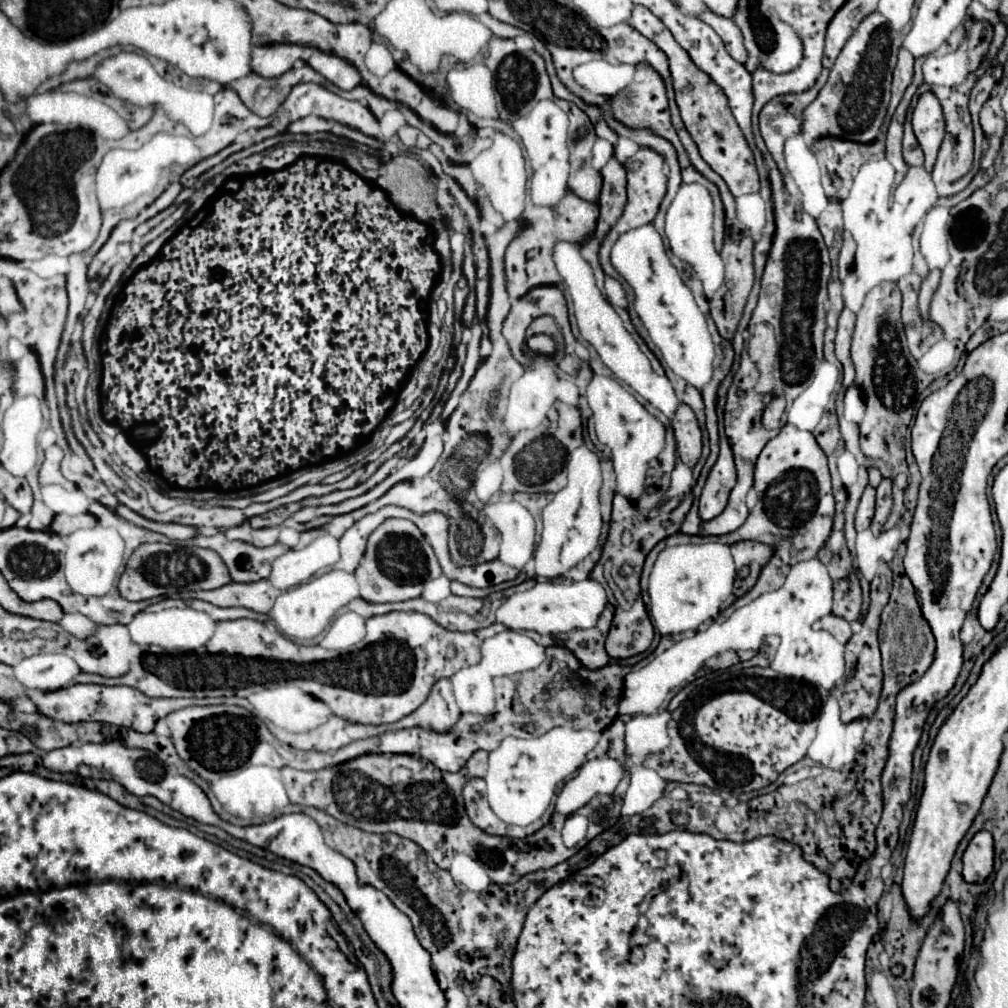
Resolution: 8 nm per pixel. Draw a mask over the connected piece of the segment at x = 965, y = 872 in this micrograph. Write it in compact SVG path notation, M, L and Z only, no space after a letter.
M978 831L964 851L962 877L966 883L984 883L994 869L994 843L988 831Z

